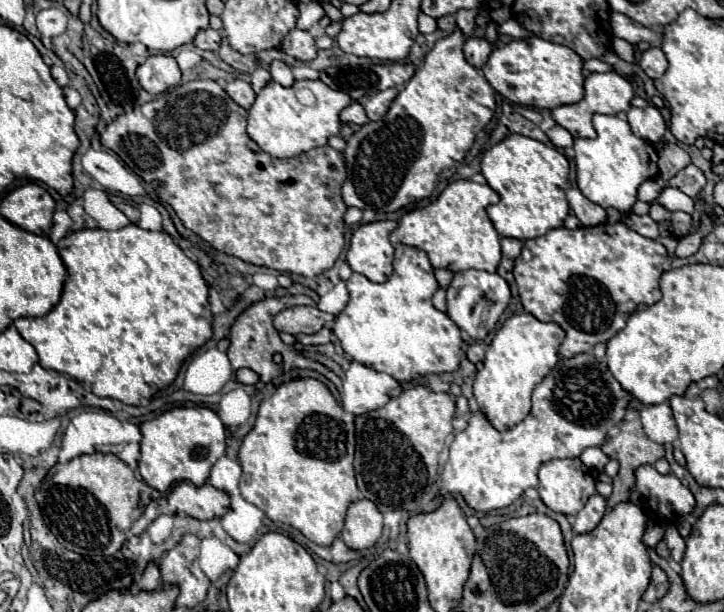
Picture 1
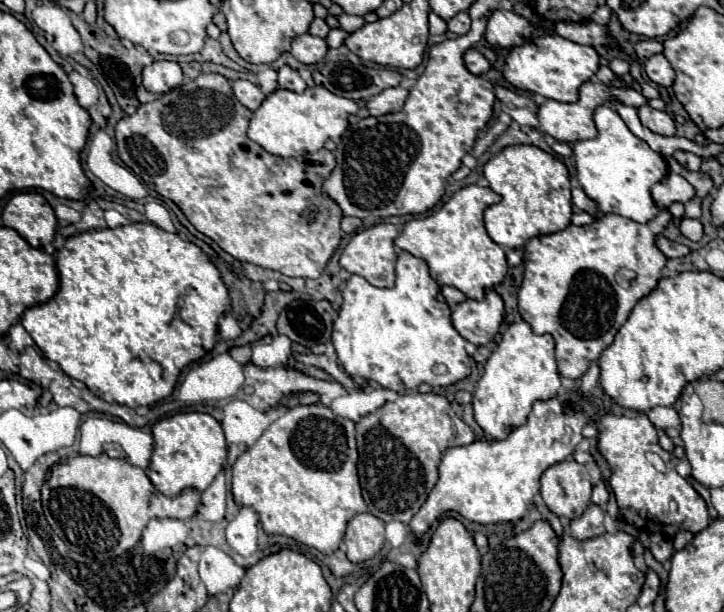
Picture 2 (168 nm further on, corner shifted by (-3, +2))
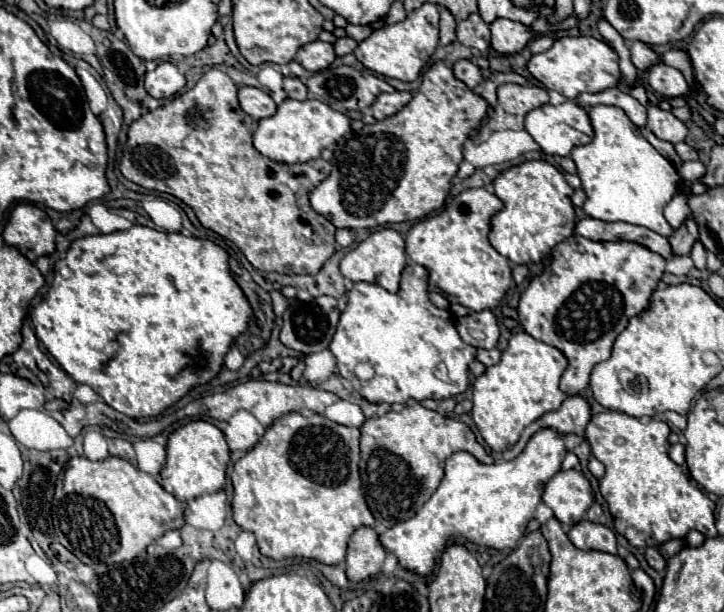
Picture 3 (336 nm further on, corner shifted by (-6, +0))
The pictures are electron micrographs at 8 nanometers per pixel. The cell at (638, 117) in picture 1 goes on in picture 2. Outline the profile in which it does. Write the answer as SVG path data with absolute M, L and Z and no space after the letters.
M648 104L640 108L640 120L646 128L650 128L652 132L656 134L662 134L662 136L674 136L676 134L676 124L674 120L666 114L666 112L660 112L660 110L654 110L650 108Z

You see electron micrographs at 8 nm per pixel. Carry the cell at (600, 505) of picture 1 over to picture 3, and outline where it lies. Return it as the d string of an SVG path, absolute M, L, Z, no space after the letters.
M581 520L573 524L569 530L569 540L581 550L605 550L617 554L617 540L611 528L603 524L595 524L589 520Z

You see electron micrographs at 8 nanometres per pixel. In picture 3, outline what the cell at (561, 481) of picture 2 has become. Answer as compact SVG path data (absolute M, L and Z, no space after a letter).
M561 470L545 484L543 502L553 510L561 524L571 526L585 518L593 504L593 490L583 472Z

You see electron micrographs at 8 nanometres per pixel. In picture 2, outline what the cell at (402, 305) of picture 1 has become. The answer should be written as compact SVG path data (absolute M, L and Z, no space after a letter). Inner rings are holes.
M400 250L396 262L396 284L394 288L376 288L362 276L350 276L342 290L342 306L338 310L338 318L334 320L332 344L336 348L336 356L348 376L374 380L382 388L394 390L398 394L406 390L416 390L422 382L430 386L450 386L470 374L470 356L466 352L466 340L456 332L450 320L450 308L446 302L438 302L436 294L440 286L428 274L428 264L412 254ZM436 364L444 364L444 374L434 374L432 368Z

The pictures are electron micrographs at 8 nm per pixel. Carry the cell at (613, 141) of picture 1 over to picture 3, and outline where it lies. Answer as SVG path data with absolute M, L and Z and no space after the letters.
M593 106L589 118L595 130L591 144L577 146L571 158L577 164L583 190L587 194L585 214L605 222L629 222L645 226L661 236L671 236L673 228L663 216L665 204L679 192L681 176L641 134L641 130L617 106Z

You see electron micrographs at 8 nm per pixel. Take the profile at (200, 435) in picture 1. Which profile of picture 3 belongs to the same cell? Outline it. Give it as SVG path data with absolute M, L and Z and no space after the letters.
M193 420L173 430L167 438L167 460L159 472L159 484L177 500L191 500L203 494L213 494L225 484L225 470L229 464L229 448L223 432L205 420Z

